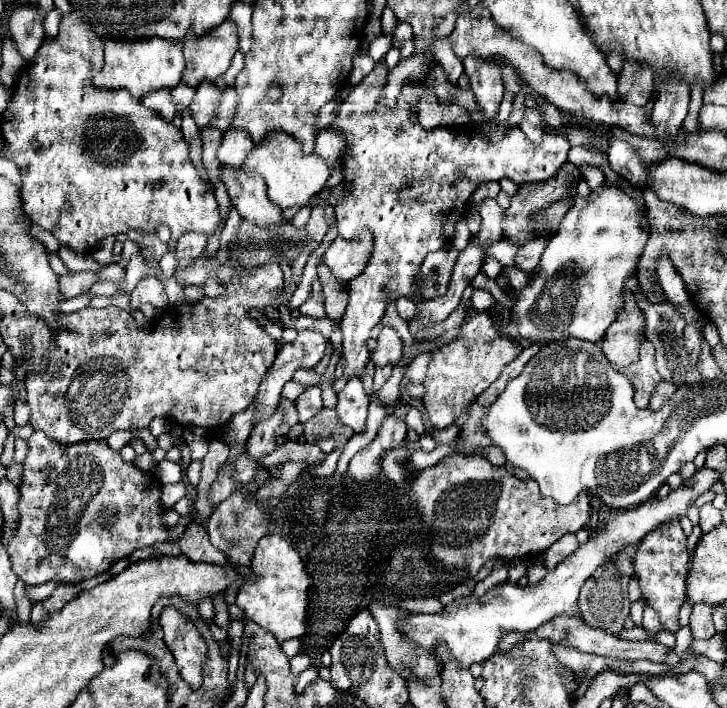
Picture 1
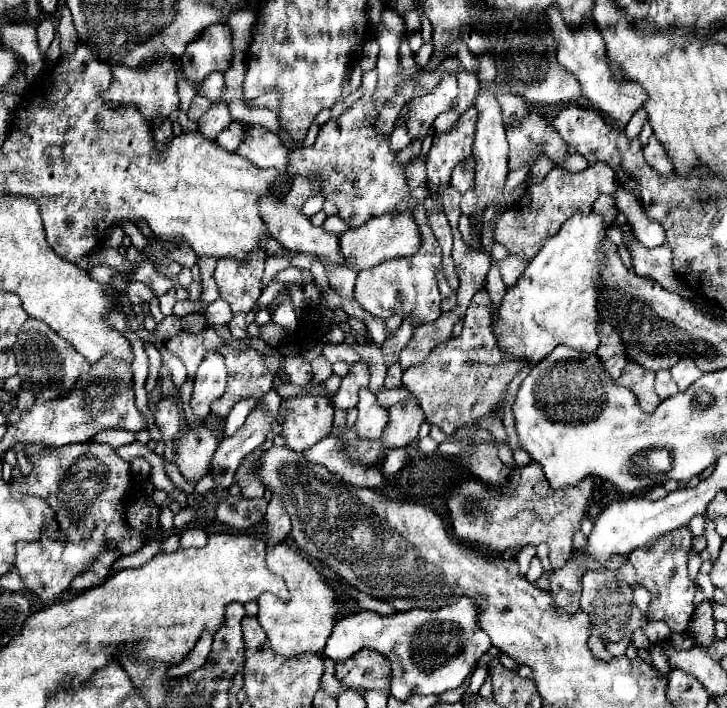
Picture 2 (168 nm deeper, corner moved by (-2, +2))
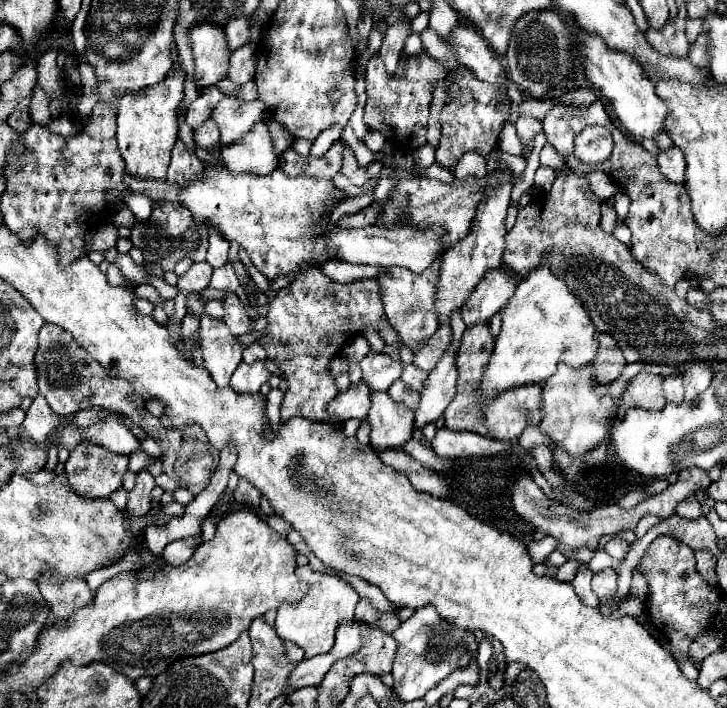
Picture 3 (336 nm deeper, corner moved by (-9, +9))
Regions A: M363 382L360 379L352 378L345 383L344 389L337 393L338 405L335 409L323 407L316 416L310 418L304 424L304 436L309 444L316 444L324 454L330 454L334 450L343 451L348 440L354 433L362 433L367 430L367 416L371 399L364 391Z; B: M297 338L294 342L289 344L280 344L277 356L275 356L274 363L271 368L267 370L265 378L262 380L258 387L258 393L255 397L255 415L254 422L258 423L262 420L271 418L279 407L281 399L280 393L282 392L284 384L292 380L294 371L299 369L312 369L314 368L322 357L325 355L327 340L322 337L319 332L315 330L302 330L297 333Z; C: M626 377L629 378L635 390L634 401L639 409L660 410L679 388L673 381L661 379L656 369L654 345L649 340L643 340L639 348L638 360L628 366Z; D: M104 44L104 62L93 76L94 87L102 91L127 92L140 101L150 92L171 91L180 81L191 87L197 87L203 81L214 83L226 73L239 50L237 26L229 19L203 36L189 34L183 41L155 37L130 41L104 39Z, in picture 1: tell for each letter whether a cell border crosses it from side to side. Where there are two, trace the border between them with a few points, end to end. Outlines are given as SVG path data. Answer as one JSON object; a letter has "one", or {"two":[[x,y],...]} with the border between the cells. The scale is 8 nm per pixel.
{"A":{"two":[[335,409],[338,418],[355,432]]},"B":"one","C":{"two":[[661,379],[651,393],[648,401],[649,408]]},"D":{"two":[[183,41],[182,54],[184,66],[181,80]]}}

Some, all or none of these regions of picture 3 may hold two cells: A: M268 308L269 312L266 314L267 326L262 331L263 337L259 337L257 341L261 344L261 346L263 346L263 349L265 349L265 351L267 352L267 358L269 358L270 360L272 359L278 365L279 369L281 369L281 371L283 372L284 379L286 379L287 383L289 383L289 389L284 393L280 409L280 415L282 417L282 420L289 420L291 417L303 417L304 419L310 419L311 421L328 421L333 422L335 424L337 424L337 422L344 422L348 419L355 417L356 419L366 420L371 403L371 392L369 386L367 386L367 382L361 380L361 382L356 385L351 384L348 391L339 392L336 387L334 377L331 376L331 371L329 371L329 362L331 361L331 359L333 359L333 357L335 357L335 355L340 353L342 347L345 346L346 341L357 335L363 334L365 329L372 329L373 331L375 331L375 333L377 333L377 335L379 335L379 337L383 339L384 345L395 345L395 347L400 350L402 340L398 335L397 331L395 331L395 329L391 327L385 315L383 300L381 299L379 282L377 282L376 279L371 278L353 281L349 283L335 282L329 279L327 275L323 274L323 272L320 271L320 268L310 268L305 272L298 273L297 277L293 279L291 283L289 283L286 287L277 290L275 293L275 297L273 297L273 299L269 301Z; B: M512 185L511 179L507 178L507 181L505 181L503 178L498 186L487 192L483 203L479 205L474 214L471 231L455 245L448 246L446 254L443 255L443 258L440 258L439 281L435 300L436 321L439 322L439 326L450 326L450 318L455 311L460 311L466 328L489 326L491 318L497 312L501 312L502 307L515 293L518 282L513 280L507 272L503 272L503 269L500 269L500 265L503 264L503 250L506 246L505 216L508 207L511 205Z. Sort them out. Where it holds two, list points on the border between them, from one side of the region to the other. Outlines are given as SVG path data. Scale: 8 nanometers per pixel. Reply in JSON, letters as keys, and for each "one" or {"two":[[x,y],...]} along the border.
{"A":{"two":[[339,392],[326,407],[326,410],[338,421]]},"B":{"two":[[499,268],[490,269],[478,281],[462,305],[461,310]]}}

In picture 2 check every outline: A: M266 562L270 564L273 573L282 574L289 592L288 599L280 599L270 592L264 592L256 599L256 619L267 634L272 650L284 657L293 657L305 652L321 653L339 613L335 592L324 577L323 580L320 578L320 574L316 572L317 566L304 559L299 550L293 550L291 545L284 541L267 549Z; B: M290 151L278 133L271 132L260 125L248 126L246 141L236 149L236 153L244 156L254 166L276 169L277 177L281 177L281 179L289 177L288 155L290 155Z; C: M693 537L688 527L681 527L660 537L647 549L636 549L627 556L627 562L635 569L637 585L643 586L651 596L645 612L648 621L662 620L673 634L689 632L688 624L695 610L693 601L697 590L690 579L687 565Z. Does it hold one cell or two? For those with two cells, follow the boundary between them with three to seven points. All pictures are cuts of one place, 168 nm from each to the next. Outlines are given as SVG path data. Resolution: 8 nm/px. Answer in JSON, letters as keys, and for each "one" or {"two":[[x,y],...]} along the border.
{"A":"one","B":"one","C":"one"}

